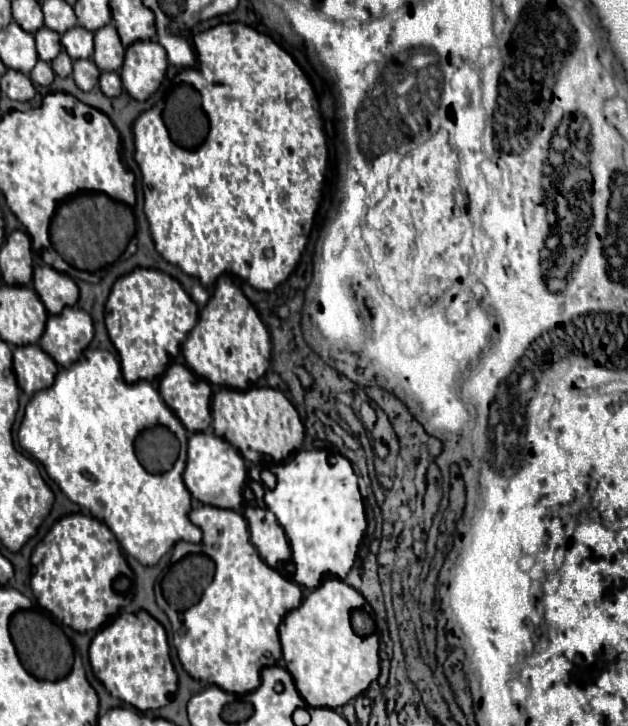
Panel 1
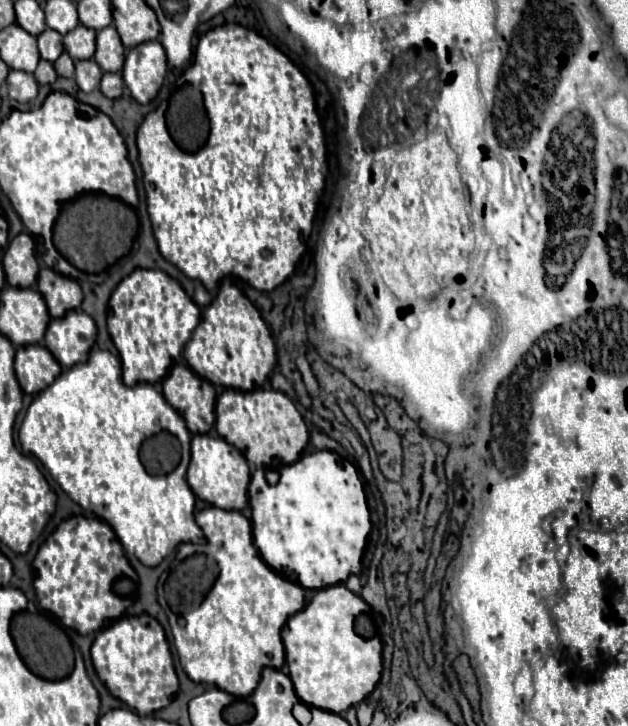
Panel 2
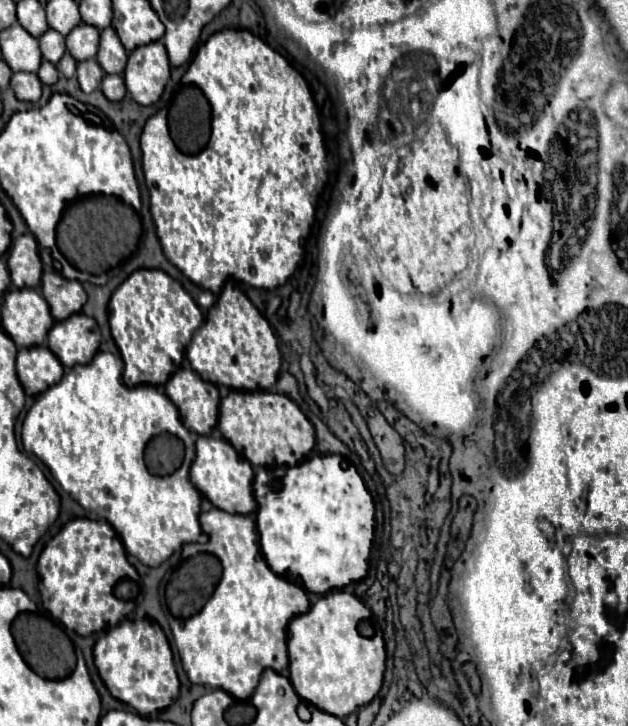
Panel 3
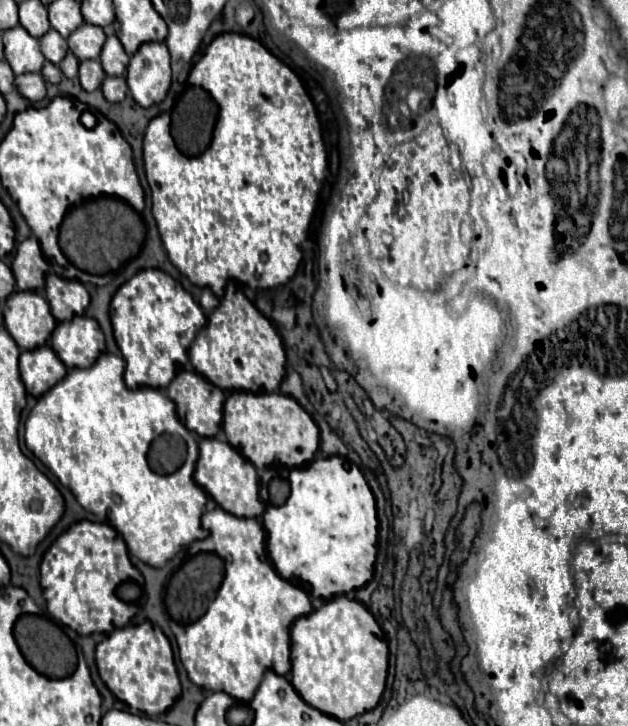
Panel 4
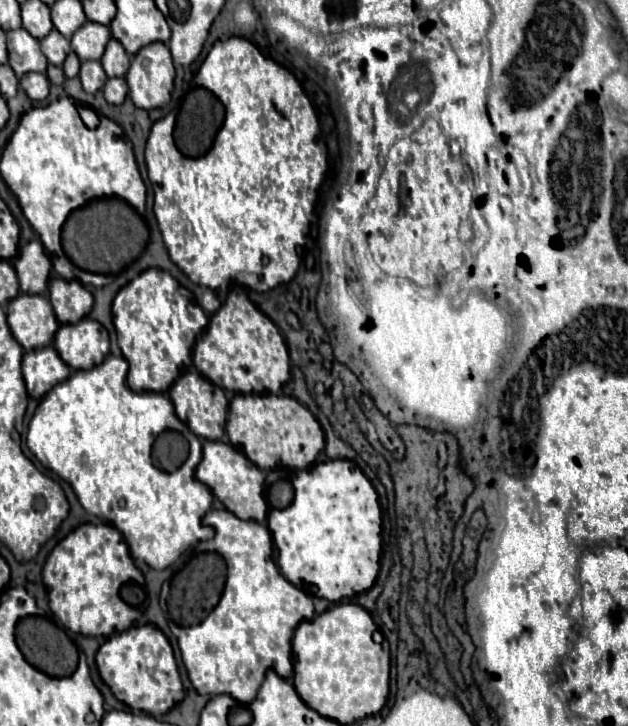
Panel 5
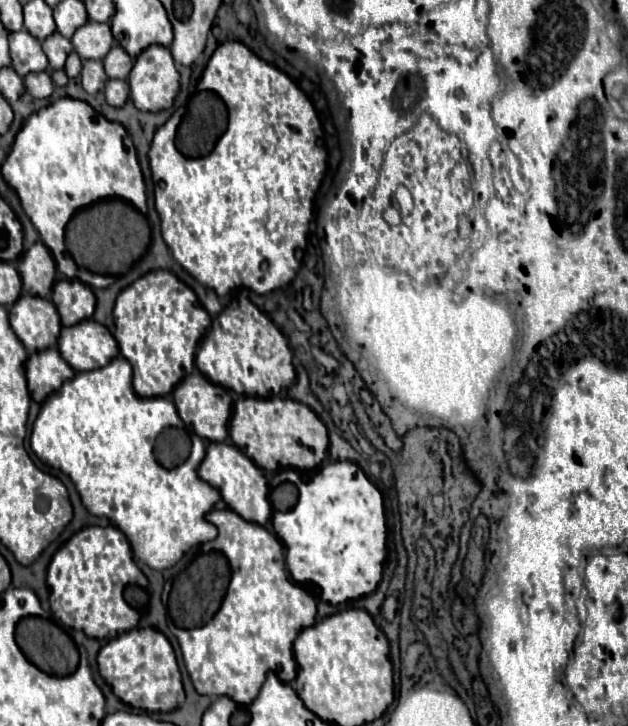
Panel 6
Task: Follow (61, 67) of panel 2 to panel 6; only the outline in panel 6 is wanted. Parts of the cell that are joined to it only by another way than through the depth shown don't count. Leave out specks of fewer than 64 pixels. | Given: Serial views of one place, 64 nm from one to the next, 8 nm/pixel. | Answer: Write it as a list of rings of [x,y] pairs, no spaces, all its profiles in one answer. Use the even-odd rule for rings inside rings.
[[[70,52],[68,60],[66,60],[66,64],[64,64],[64,70],[66,70],[68,78],[76,78],[76,76],[80,74],[80,70],[82,70],[82,60],[80,60],[80,56],[78,56],[76,52]]]

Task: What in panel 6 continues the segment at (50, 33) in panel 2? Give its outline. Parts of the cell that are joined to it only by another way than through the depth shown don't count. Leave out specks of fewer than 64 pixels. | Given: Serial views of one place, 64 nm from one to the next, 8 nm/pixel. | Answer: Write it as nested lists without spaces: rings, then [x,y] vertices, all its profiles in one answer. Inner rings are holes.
[[[54,32],[42,42],[42,50],[50,62],[50,70],[60,70],[60,68],[64,68],[64,62],[68,58],[68,54],[72,52],[72,44],[60,32]]]

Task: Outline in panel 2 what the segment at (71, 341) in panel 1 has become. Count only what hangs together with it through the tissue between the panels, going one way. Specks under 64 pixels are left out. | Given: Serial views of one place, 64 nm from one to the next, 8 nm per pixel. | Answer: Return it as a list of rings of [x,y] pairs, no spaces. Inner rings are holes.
[[[70,310],[62,318],[52,318],[44,346],[64,366],[70,368],[86,360],[96,342],[96,324],[82,310]]]

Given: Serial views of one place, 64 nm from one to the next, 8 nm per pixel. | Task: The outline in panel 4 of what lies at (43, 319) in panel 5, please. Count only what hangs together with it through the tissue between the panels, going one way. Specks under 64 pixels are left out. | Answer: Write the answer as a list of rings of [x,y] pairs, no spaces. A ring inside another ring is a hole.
[[[12,292],[4,304],[4,324],[22,350],[48,342],[56,320],[40,292]]]

